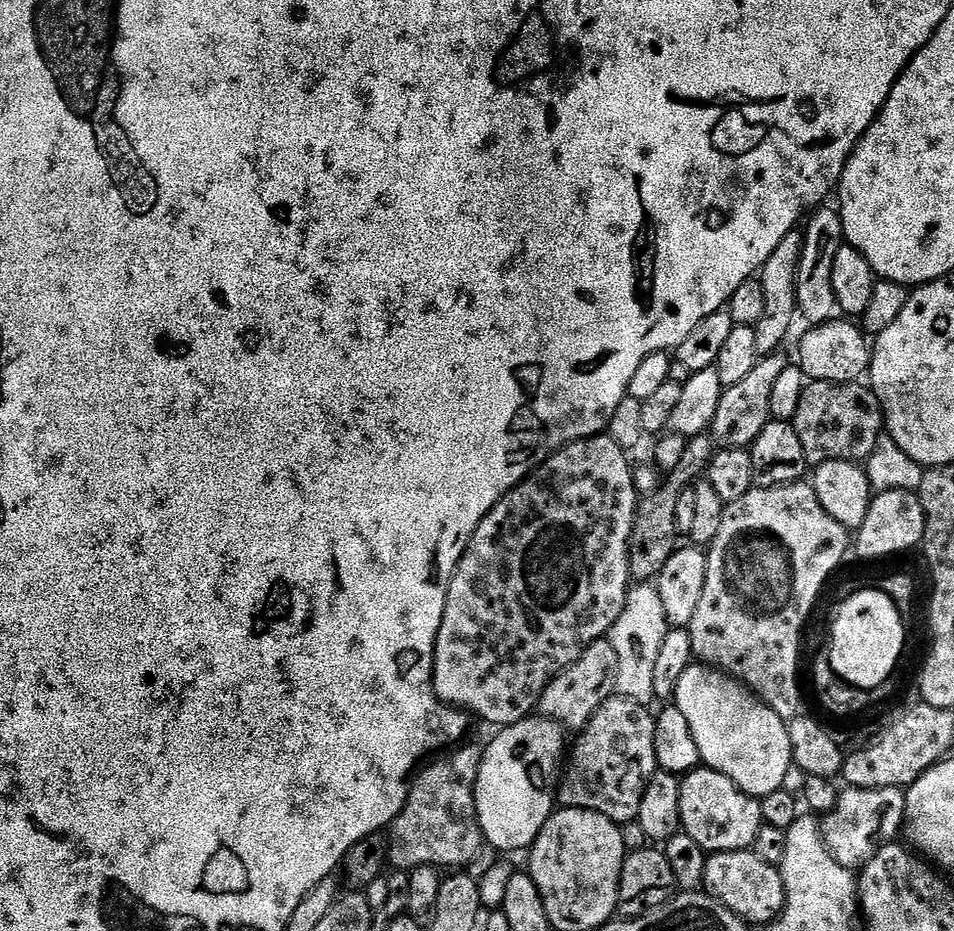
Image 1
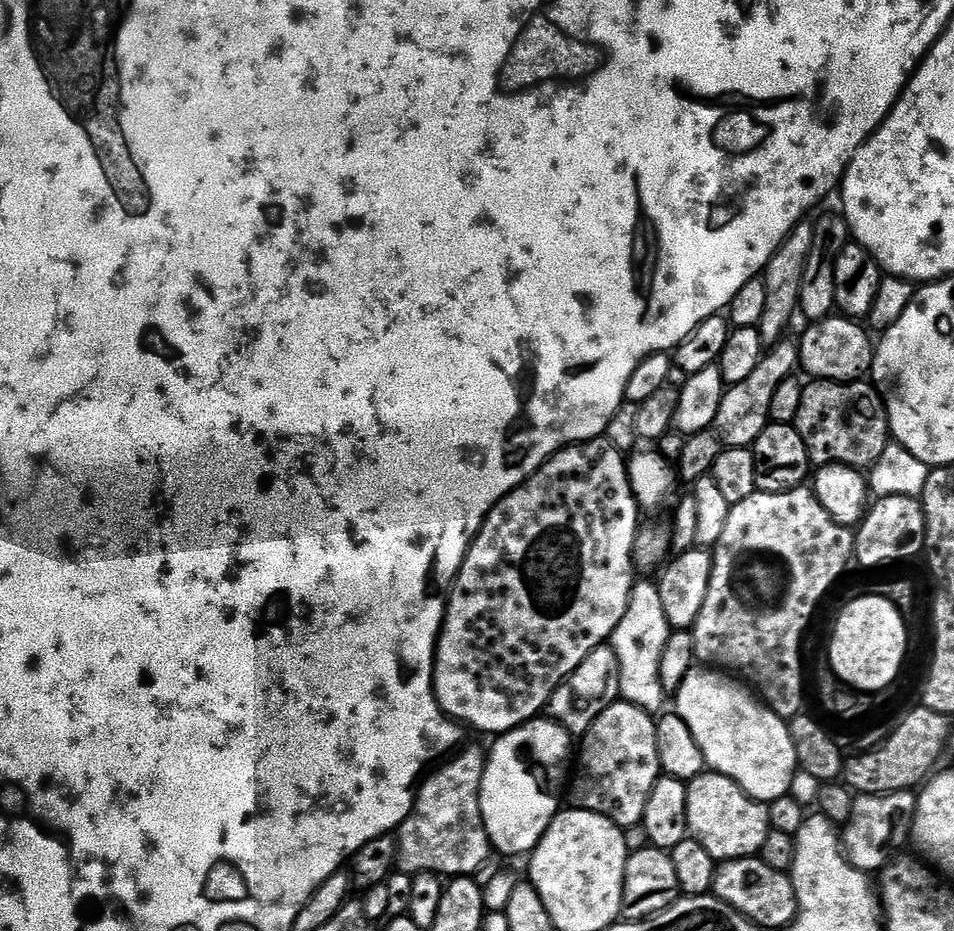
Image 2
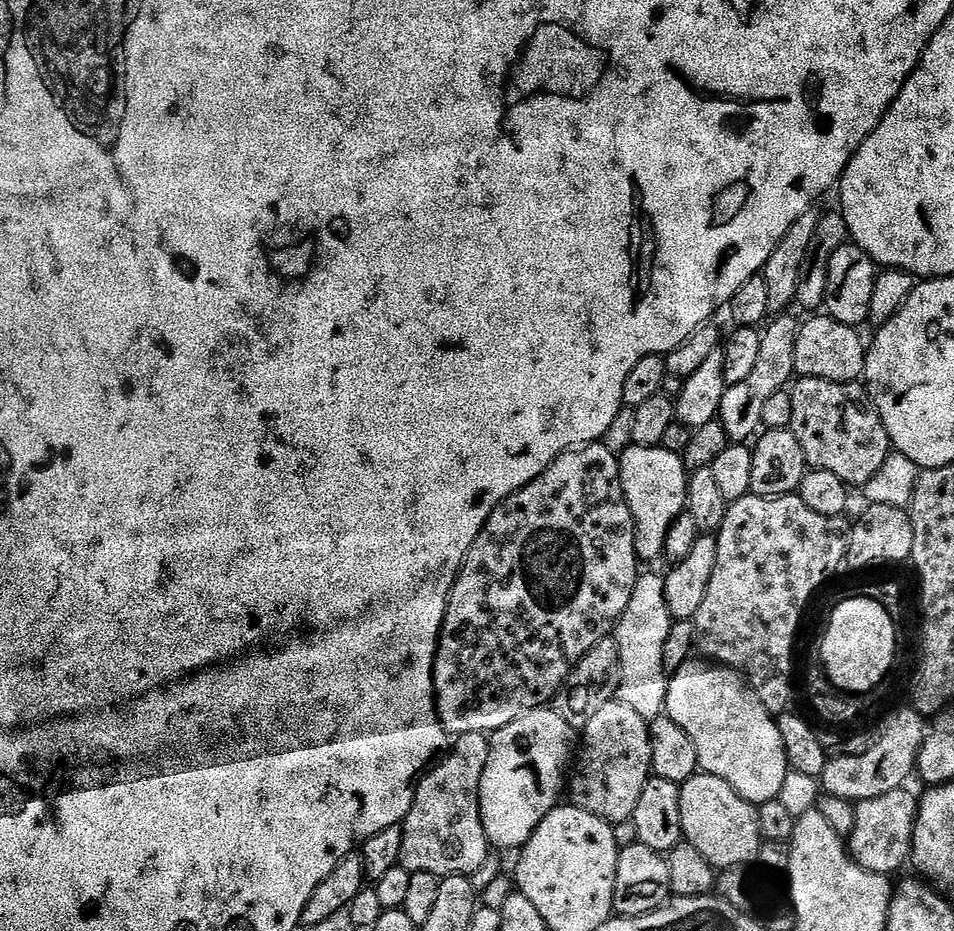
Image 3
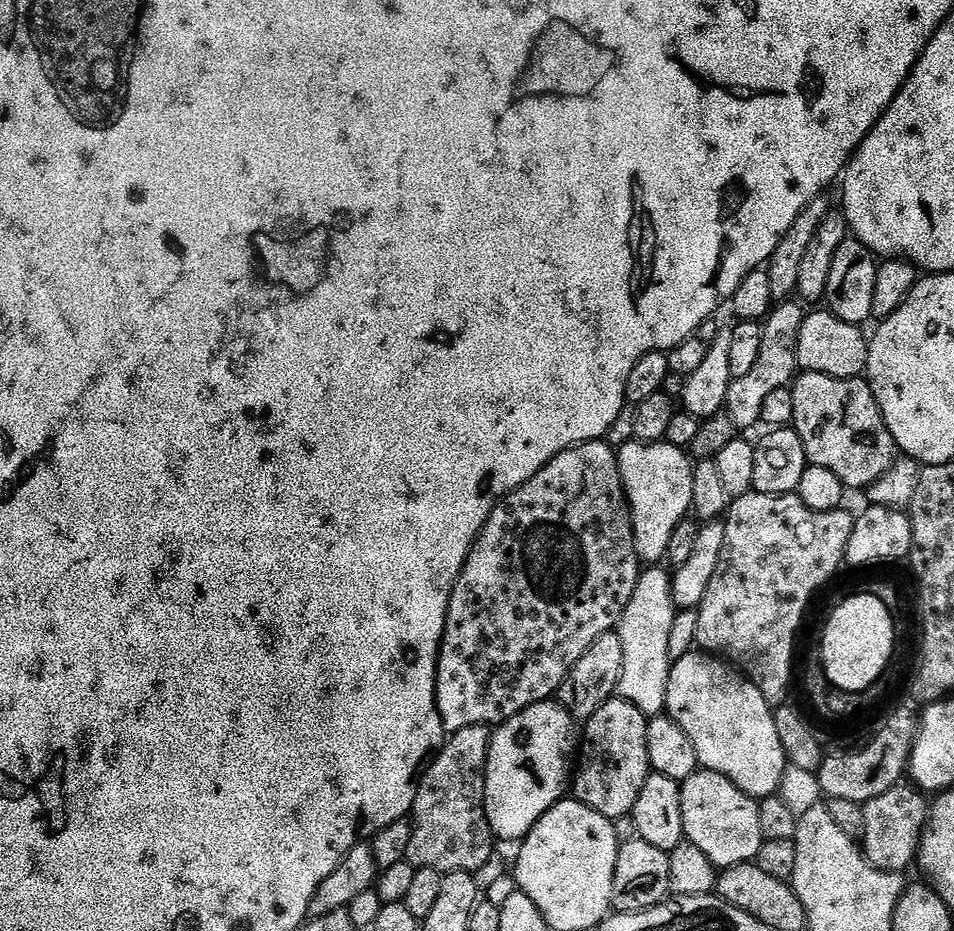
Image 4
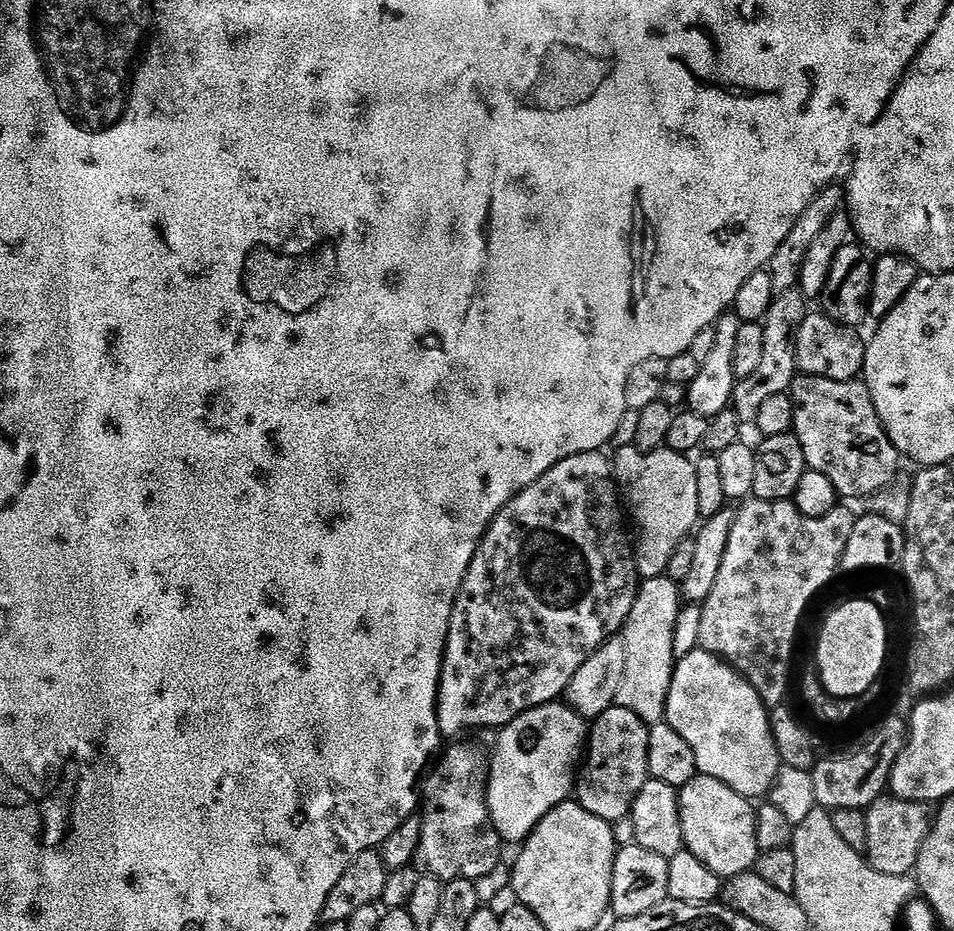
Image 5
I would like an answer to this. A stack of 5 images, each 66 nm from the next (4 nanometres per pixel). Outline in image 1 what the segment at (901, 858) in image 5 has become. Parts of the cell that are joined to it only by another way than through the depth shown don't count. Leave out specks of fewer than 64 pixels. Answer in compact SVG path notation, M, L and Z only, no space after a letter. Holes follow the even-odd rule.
M845 787L834 810L822 820L824 844L831 850L832 856L843 868L863 869L876 856L876 851L885 841L892 842L901 835L905 827L906 792L903 788L865 788Z

